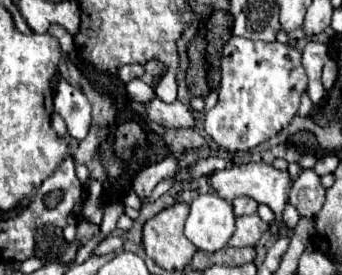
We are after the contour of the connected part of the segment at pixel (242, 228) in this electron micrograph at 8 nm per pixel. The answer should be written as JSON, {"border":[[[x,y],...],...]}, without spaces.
{"border":[[[257,214],[253,216],[239,216],[237,218],[237,228],[233,236],[229,238],[227,246],[243,248],[243,246],[255,246],[255,242],[263,236],[263,232],[269,230],[269,224],[263,222]]]}

